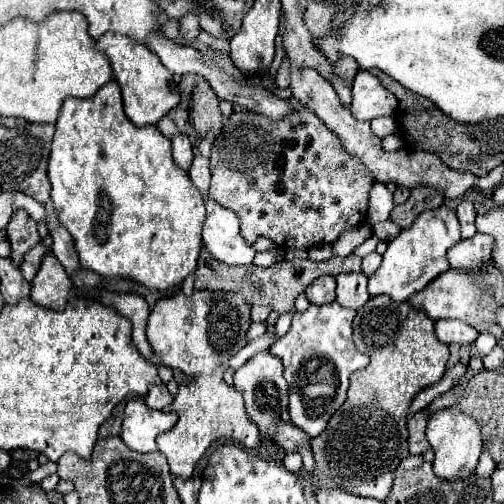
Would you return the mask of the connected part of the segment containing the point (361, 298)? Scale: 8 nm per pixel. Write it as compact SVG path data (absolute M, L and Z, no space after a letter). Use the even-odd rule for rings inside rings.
M339 274L337 276L337 302L345 308L363 308L369 300L365 274Z

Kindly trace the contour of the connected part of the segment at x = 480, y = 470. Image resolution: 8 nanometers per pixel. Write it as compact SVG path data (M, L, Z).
M483 450L483 454L481 454L481 460L479 460L479 464L477 464L477 476L481 476L481 478L489 478L491 474L493 474L493 470L495 470L495 462L493 462L493 458L491 458L491 454L489 454L489 450Z

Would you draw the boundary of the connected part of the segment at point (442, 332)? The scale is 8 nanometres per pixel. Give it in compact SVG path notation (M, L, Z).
M453 318L437 320L435 334L445 344L467 344L467 342L475 342L475 338L479 336L475 328L471 328L469 324L461 320L453 320Z

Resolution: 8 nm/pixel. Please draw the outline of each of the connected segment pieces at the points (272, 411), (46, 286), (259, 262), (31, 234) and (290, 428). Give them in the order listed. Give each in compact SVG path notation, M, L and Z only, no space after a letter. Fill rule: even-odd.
M271 350L257 352L241 368L235 370L235 388L239 392L243 392L247 414L257 424L263 438L273 440L275 422L279 420L281 410L287 408L287 402L289 402L289 386L287 386L287 382L283 378L283 364L281 364L279 356L271 354Z
M47 254L33 280L31 300L43 308L63 310L67 306L69 290L71 290L71 280L65 268L55 258L55 254Z
M274 249L265 252L257 252L253 264L261 267L269 267L275 264L275 262L281 261L284 254L284 251L276 251Z
M21 210L21 214L13 214L7 226L7 238L11 242L11 262L19 268L25 252L39 244L37 222L31 220L31 216L25 210Z
M279 420L275 440L279 446L285 448L285 452L293 452L293 450L301 450L309 442L309 436L305 436L305 432L301 432L301 428L297 428L295 424Z

